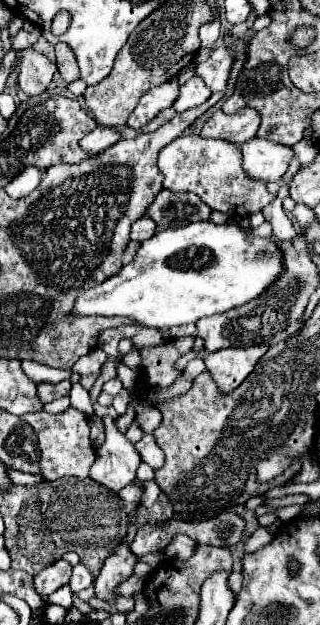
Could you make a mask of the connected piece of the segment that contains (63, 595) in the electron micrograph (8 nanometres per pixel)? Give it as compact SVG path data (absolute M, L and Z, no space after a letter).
M62 586L60 590L56 590L56 594L48 596L48 602L50 604L58 604L62 608L70 608L72 606L72 592L70 592L70 588Z

